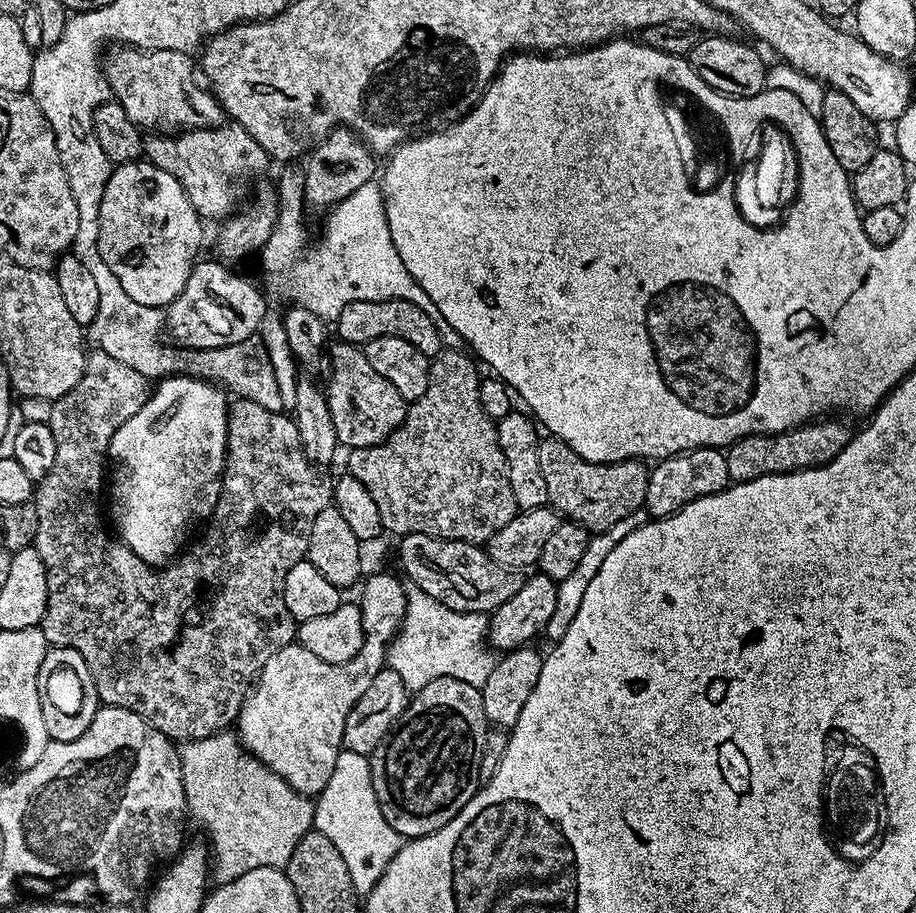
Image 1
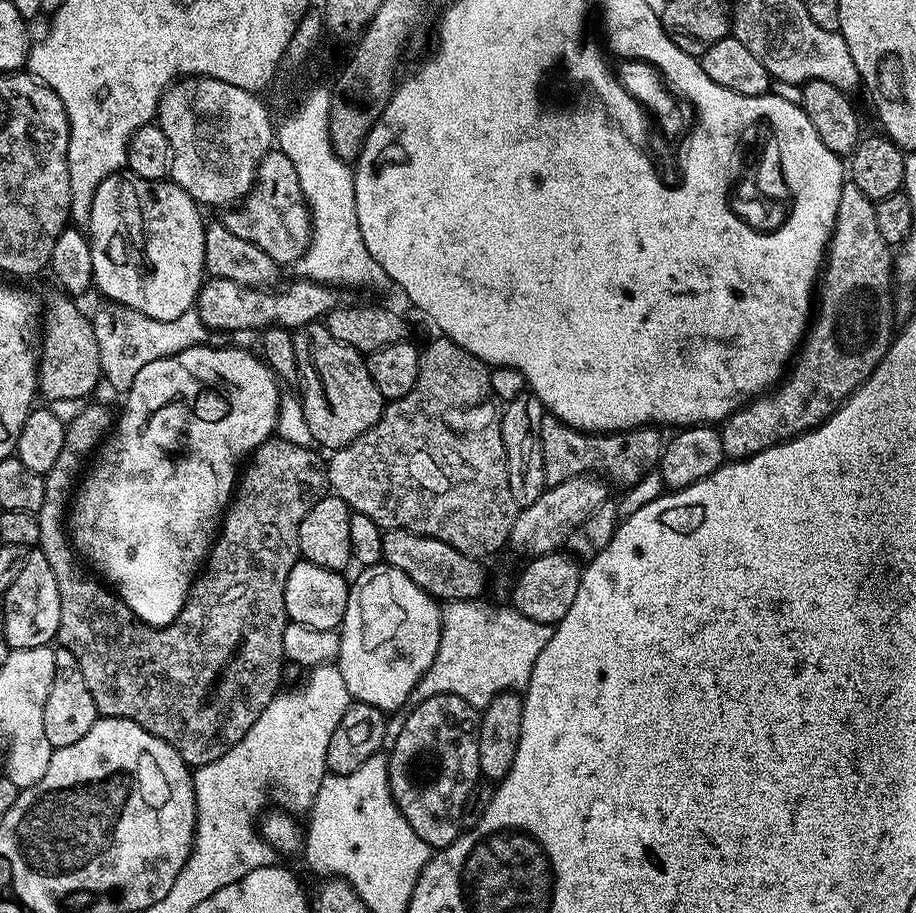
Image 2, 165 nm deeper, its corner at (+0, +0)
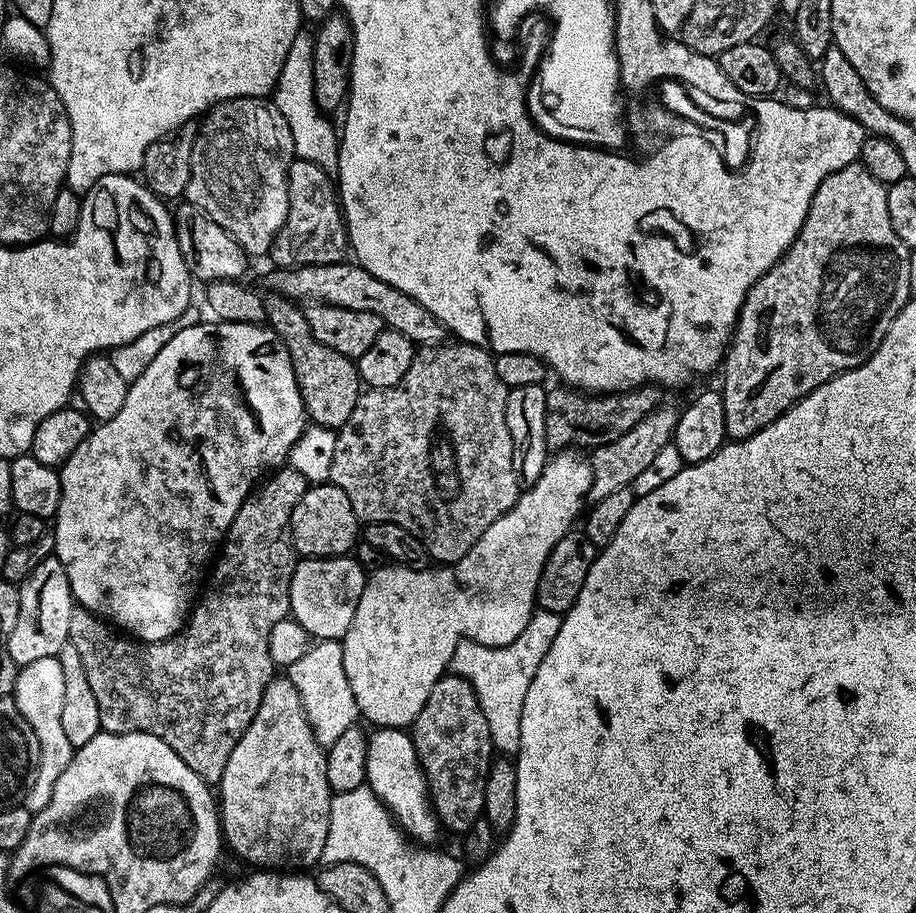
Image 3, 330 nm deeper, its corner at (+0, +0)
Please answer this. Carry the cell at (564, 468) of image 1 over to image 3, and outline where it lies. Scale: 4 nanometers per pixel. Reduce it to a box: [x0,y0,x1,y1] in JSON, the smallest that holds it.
[544,386,666,450]

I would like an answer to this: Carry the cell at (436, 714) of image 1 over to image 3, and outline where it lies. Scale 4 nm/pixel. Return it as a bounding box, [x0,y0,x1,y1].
[410,676,494,834]

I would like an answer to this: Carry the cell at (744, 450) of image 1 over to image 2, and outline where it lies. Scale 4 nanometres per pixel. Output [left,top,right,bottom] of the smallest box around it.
[719,182,897,461]

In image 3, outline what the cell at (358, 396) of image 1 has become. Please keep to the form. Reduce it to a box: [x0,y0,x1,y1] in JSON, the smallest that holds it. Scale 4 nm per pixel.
[264,294,362,430]

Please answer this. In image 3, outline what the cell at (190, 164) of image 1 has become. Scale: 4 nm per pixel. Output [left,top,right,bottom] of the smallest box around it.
[270,159,349,269]

